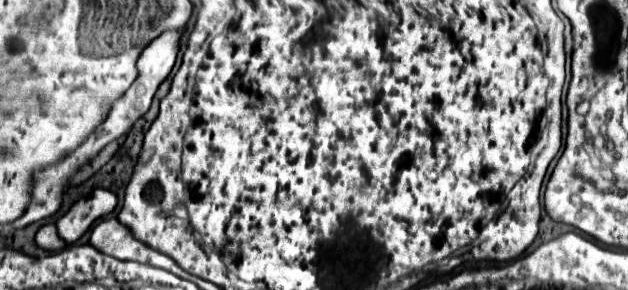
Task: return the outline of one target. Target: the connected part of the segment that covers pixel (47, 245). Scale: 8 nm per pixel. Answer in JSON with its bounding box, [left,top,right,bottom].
[36,223,66,251]

